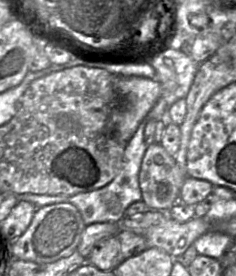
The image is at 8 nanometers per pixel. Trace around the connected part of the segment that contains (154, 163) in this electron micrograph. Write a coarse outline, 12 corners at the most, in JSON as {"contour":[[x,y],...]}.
{"contour":[[159,143],[138,174],[141,201],[167,212],[186,177]]}

